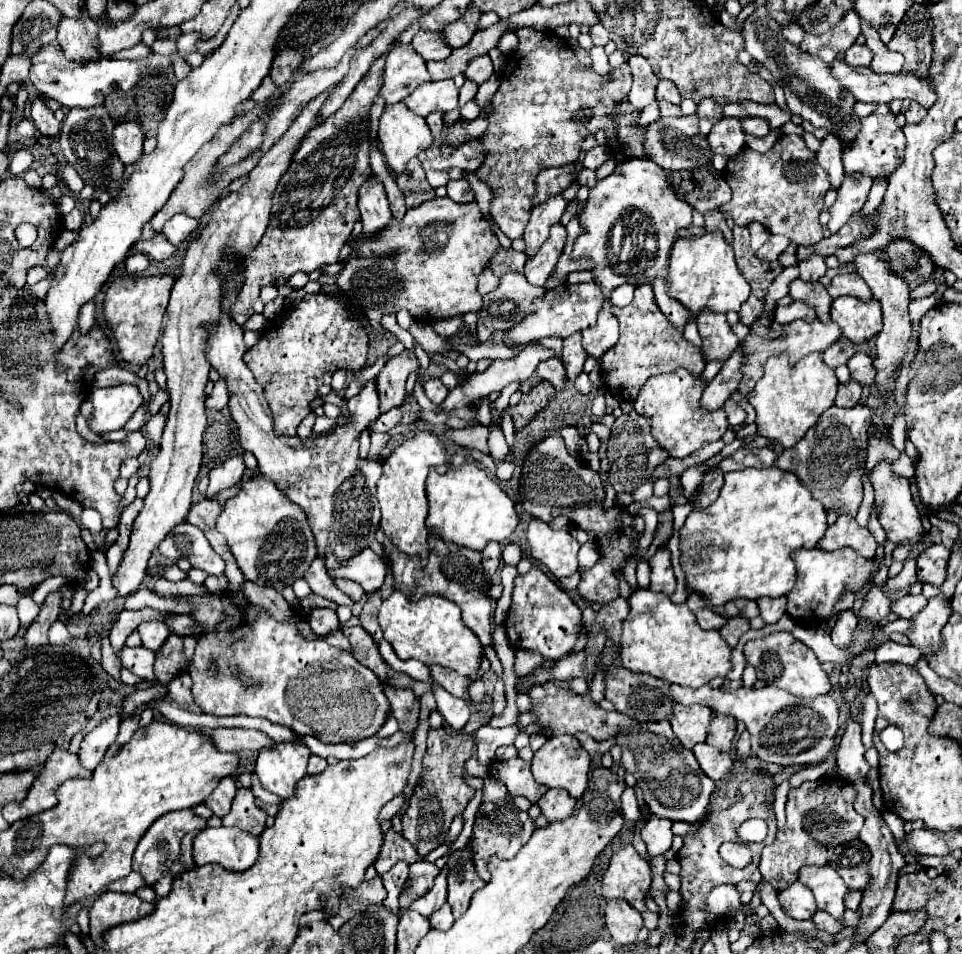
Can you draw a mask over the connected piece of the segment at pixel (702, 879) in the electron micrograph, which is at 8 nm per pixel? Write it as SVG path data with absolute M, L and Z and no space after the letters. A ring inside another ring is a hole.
M739 762L733 766L733 772L723 778L723 782L717 784L717 794L715 794L715 806L713 810L709 810L709 816L701 822L703 828L697 832L697 834L691 834L691 836L685 836L685 844L681 848L681 852L677 854L677 860L681 864L681 896L683 896L683 902L681 902L681 920L683 924L691 926L693 930L697 930L699 926L707 926L707 928L715 928L717 920L719 918L713 918L709 916L703 908L705 908L705 896L709 894L711 888L719 886L719 884L737 884L741 880L751 880L755 884L759 884L763 878L757 870L757 862L759 862L759 856L761 848L753 846L753 862L745 868L733 868L731 864L727 864L721 856L719 856L719 846L723 842L737 842L737 828L741 826L741 822L749 820L749 818L763 818L769 826L769 838L767 838L767 844L771 840L771 836L777 832L777 826L775 826L775 814L767 810L767 802L771 802L773 798L773 780L771 776L765 772L765 770L757 770L757 772L751 772L751 770L745 770Z

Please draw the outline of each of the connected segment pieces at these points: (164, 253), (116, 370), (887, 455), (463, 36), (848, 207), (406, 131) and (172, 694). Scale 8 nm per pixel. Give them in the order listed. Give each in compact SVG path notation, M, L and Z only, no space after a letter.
M157 234L151 240L135 242L135 250L143 252L145 256L151 256L153 260L165 260L175 252L175 246L171 246L163 234Z
M111 366L111 368L103 368L95 374L95 386L97 388L111 388L111 386L117 386L117 384L123 384L123 382L129 382L129 384L135 384L141 392L141 396L147 398L147 404L151 402L151 394L149 394L149 388L147 388L147 380L139 378L137 374L121 368L121 366Z
M871 434L871 444L869 444L869 458L867 458L867 474L873 470L873 466L881 460L881 458L885 458L885 460L889 460L889 462L893 462L893 460L897 460L899 458L899 452L893 448L893 446L889 446L887 442L881 442L881 440L877 440L873 434Z
M469 8L459 20L451 22L449 26L445 26L445 28L441 30L443 40L447 40L447 44L449 44L451 48L461 48L461 46L465 46L465 44L471 40L471 36L477 32L477 20L479 20L479 16L481 16L479 10Z
M845 174L845 180L837 192L835 204L829 208L831 220L827 228L837 232L855 212L859 212L871 190L871 178L859 178L859 174Z
M401 102L385 106L379 118L377 138L393 172L403 172L413 156L419 156L433 144L425 118Z
M179 672L169 684L169 698L177 704L189 704L191 702L191 678L187 672Z

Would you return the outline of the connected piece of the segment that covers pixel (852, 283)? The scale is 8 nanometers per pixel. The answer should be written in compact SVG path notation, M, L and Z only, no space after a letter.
M843 274L843 276L835 276L831 280L831 284L827 286L827 292L831 294L831 298L839 298L839 296L855 296L861 300L869 300L873 298L867 282L863 282L863 278L859 278L859 274Z

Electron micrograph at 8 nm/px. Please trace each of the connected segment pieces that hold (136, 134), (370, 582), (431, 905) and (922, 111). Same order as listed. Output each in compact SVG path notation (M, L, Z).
M121 122L113 130L113 148L119 160L127 164L135 164L143 154L143 130L137 122Z
M371 548L361 550L359 554L351 556L343 564L339 562L339 558L335 558L331 554L331 550L327 550L325 564L327 564L331 578L353 580L353 582L361 584L361 588L365 592L379 590L381 584L383 584L383 578L385 578L385 564L383 564L381 556L377 556Z
M447 868L439 872L439 876L435 878L433 888L425 896L417 898L409 908L417 910L425 918L429 918L435 910L439 910L447 902L447 880L445 878L447 878Z
M911 102L911 106L905 112L905 116L907 116L907 122L909 124L917 124L917 122L921 122L925 118L927 112L926 108L919 106L919 102Z

